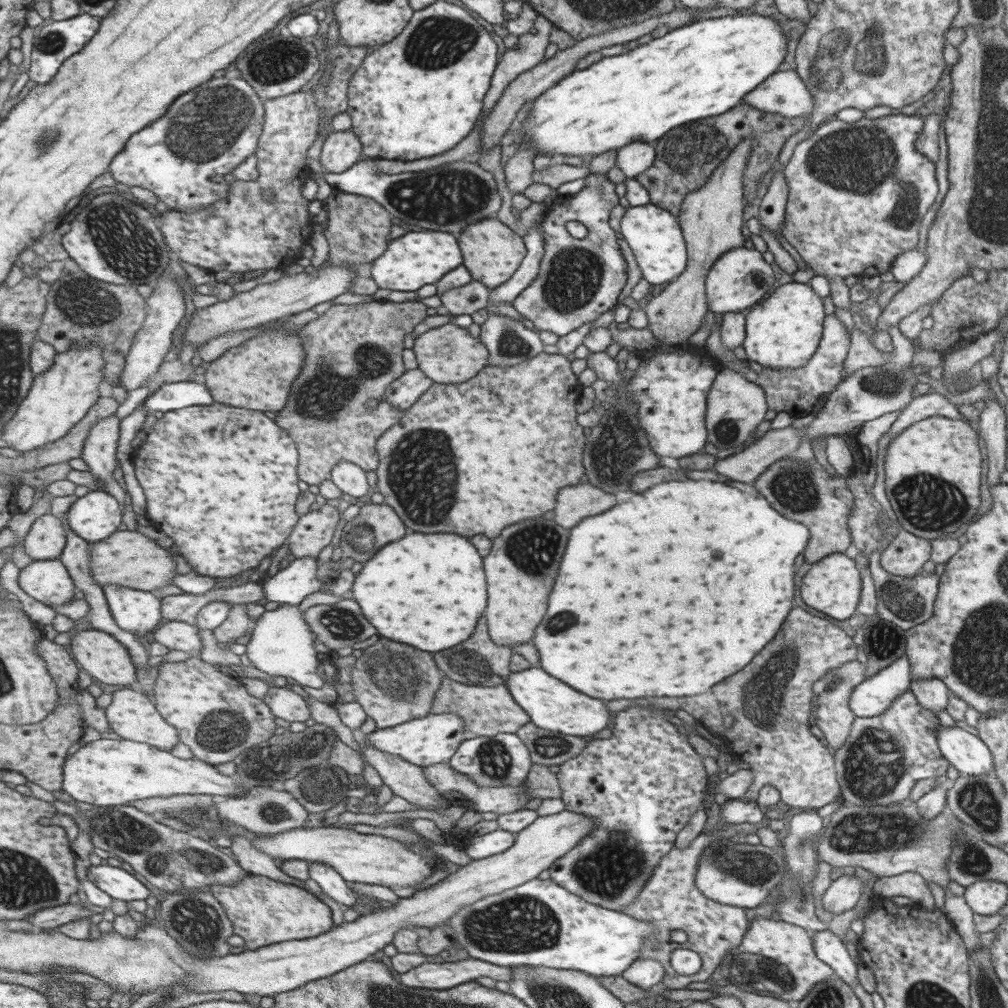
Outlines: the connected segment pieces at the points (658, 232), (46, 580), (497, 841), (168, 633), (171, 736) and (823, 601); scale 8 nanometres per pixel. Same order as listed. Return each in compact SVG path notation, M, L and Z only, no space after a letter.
M653 201L643 206L630 206L621 217L619 230L639 264L641 276L649 284L671 282L683 272L686 260L685 243L676 216L668 210L659 208Z
M60 558L34 560L20 572L18 584L27 595L52 609L71 602L78 590Z
M497 828L481 836L471 836L463 850L473 861L486 859L489 856L507 851L514 843L515 838L516 833Z
M166 621L154 630L154 640L171 650L182 651L188 658L201 656L204 642L197 625L181 621Z
M126 686L124 689L115 691L112 702L106 709L106 716L113 731L123 739L152 744L166 751L171 750L173 746L177 746L180 742L177 728L169 724L168 720L165 720L165 717L155 708L153 700L143 694L140 689L135 691Z
M839 552L819 559L811 564L811 568L801 578L801 600L835 620L845 620L853 614L859 598L859 570L855 568L853 560L847 558L846 553Z

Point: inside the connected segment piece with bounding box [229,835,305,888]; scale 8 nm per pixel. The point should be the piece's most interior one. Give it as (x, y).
(242, 848)

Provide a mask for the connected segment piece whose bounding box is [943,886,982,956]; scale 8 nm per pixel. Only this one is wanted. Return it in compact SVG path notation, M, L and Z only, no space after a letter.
M944 888L944 906L947 918L953 922L953 926L959 932L959 938L963 940L963 946L967 946L969 956L982 945L978 938L978 932L974 929L973 914L969 906L965 904L964 896L953 895L949 889Z

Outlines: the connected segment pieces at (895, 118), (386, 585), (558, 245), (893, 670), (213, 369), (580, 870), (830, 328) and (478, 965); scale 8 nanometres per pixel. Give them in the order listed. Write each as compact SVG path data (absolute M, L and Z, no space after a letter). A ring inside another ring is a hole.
M898 113L873 119L862 117L853 123L834 119L819 125L809 138L794 146L782 170L788 184L788 198L781 234L815 275L826 279L879 275L889 270L896 256L917 246L919 220L937 196L935 166L924 153L915 148L921 128L923 118L915 118L915 114ZM911 200L917 204L917 220L905 222L905 228L895 226L889 216L897 204L907 204Z
M413 532L397 542L385 544L359 572L355 580L355 600L361 604L367 620L377 632L393 642L421 648L423 652L439 652L469 638L477 618L485 608L485 576L481 556L469 540L457 534L421 534Z
M588 174L586 186L561 204L555 201L544 212L541 221L543 256L537 276L511 301L511 306L523 318L533 324L535 330L547 331L558 337L575 330L578 326L595 320L607 312L619 298L621 288L627 282L625 260L617 250L617 238L607 226L607 216L617 196L613 183L605 174ZM576 220L582 224L587 235L583 239L571 237L565 223Z
M903 655L853 687L848 696L849 711L857 718L880 715L910 683L910 660Z
M288 318L274 320L263 324L262 334L251 337L241 346L230 348L221 358L206 364L202 369L205 384L213 393L217 402L239 406L239 408L253 408L261 412L279 412L287 406L291 384L301 374L301 366L305 362L305 348L299 330L290 332L284 322Z
M631 706L631 708L623 710L623 712L617 712L617 716L613 718L613 728L615 728L615 730L613 730L609 738L587 741L577 756L558 765L559 770L557 770L554 775L561 789L560 799L565 805L564 810L590 816L594 820L594 825L589 831L589 834L586 834L573 848L570 848L561 856L561 858L557 858L548 871L550 879L558 885L561 885L561 888L568 889L569 892L588 901L591 905L617 911L623 909L623 907L627 907L627 905L631 905L631 903L636 900L636 897L640 894L646 882L652 878L654 868L658 866L658 862L660 862L662 856L668 854L671 848L673 848L673 842L675 842L675 838L677 838L677 832L689 822L689 814L693 814L693 812L697 812L697 810L701 809L701 802L703 802L703 798L705 798L705 788L707 788L707 774L705 774L705 770L703 770L701 756L689 746L687 734L679 732L671 722L667 722L659 710Z
M825 315L825 340L821 340L821 352L817 352L817 356L813 356L813 360L809 360L809 364L805 364L805 368L795 368L795 370L761 370L759 373L751 371L748 368L748 365L741 364L740 362L732 362L730 366L725 366L724 368L729 368L731 371L735 371L736 373L740 373L741 376L744 376L748 381L753 381L756 385L760 385L761 388L764 388L766 399L769 400L769 404L775 406L775 412L787 412L793 416L793 418L797 416L803 416L805 414L813 413L815 415L819 414L823 408L824 400L827 398L829 394L831 394L835 390L835 386L837 383L841 382L841 372L843 370L843 359L845 358L845 354L847 354L847 349L849 348L850 336L845 331L845 327L843 324L835 317L835 315Z
M471 957L455 962L426 962L399 974L399 984L407 988L443 990L475 981L481 976L491 978L495 982L508 983L511 980L511 968L495 966Z

